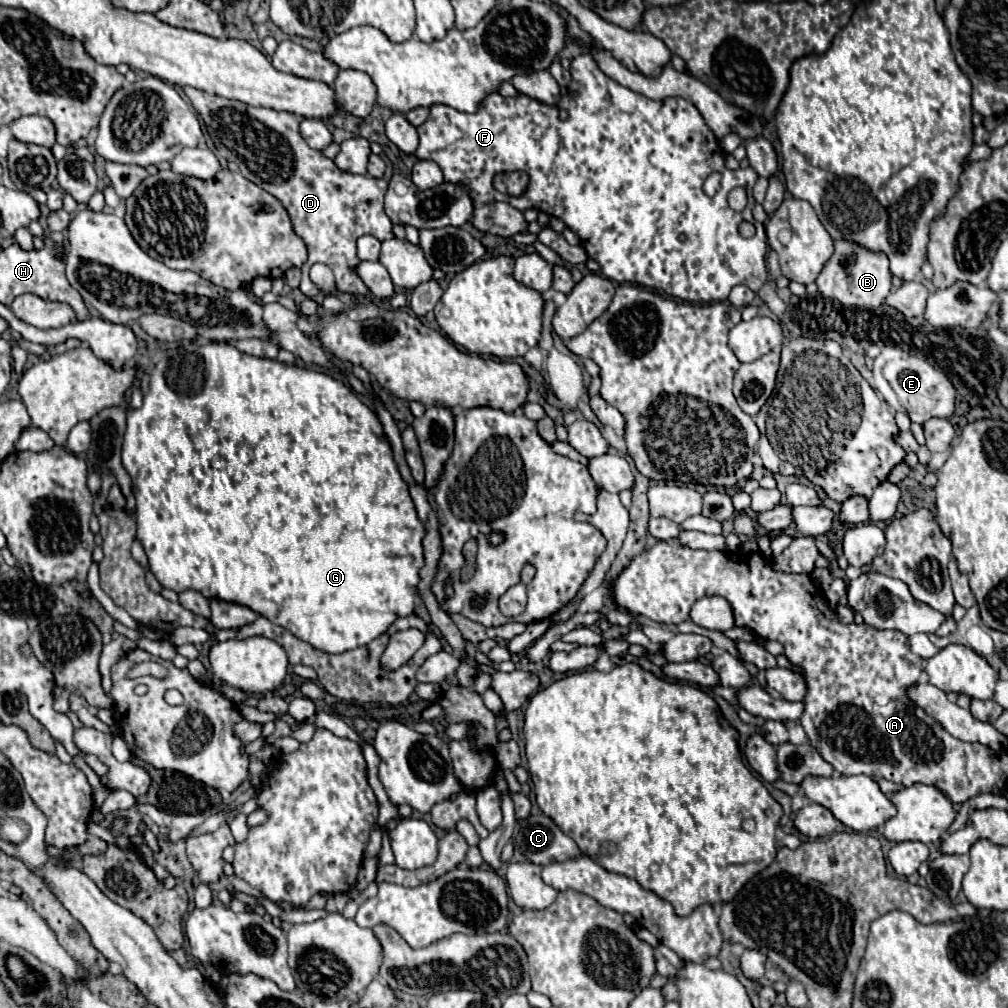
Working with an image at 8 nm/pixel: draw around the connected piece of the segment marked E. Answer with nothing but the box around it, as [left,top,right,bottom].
[872,345,956,424]

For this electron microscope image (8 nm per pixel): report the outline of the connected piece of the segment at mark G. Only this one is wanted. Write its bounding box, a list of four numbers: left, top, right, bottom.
[122,343,424,653]

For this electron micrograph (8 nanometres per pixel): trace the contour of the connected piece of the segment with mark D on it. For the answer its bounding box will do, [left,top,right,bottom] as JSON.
[184,87,394,297]

